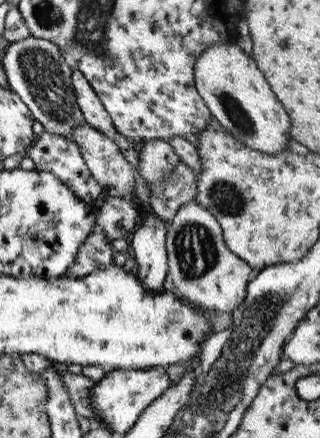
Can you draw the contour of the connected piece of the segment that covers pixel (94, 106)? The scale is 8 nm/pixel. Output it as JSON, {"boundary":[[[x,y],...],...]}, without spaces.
{"boundary":[[[72,70],[70,82],[72,82],[76,103],[83,115],[84,122],[97,129],[98,132],[103,133],[112,129],[112,118],[106,113],[87,79],[78,70]]]}

